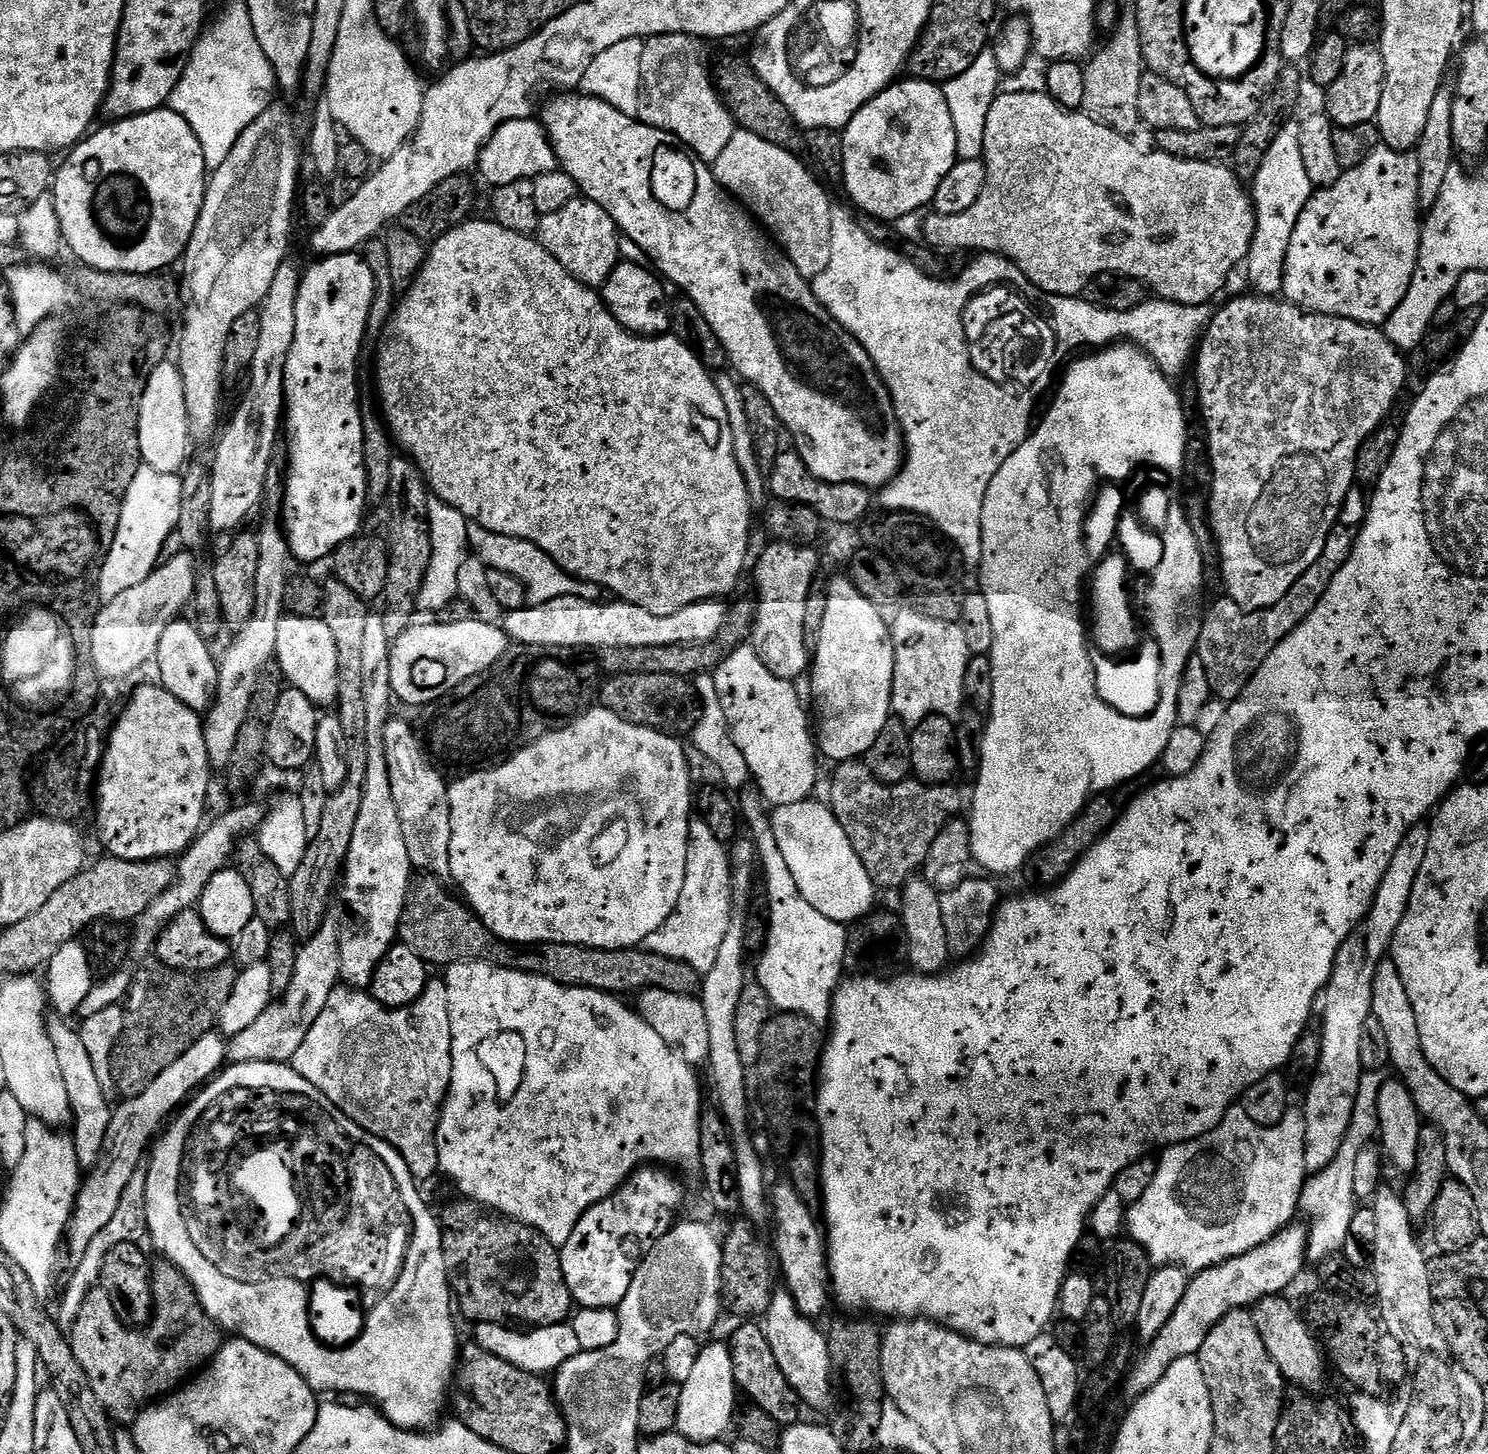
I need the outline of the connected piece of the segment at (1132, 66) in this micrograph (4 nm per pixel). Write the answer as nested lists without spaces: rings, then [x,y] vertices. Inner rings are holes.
[[[1128,10],[1121,15],[1115,30],[1110,33],[1107,40],[1108,45],[1105,46],[1104,52],[1097,51],[1087,61],[1089,64],[1083,65],[1086,94],[1082,97],[1082,111],[1085,116],[1097,120],[1102,126],[1131,137],[1132,132],[1142,128],[1138,110],[1138,86],[1146,71],[1135,11]]]

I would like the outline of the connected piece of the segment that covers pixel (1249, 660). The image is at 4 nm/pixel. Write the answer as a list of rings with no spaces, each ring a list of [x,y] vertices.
[[[1332,528],[1326,538],[1326,546],[1322,546],[1322,554],[1318,554],[1318,562],[1290,586],[1286,598],[1273,608],[1263,608],[1257,612],[1244,612],[1233,600],[1221,598],[1216,605],[1209,607],[1202,617],[1200,640],[1196,644],[1196,652],[1202,658],[1209,678],[1211,695],[1217,700],[1231,702],[1236,700],[1250,678],[1266,662],[1268,655],[1275,650],[1294,629],[1308,617],[1318,606],[1322,594],[1330,586],[1334,574],[1342,570],[1344,563],[1350,558],[1354,532],[1351,528]]]

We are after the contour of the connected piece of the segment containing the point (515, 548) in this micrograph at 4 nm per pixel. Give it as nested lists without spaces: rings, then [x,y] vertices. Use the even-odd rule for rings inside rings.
[[[469,523],[468,547],[471,555],[480,559],[488,569],[502,570],[524,583],[524,592],[528,595],[528,604],[545,604],[554,602],[554,598],[582,598],[599,601],[602,590],[596,584],[588,584],[585,580],[577,580],[569,572],[563,572],[557,564],[538,546],[526,542],[522,538],[510,538],[506,534],[494,534],[494,530],[486,530],[480,524]]]

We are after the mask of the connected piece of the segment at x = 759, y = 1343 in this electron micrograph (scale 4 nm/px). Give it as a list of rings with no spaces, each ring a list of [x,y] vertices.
[[[740,1322],[732,1332],[732,1340],[727,1341],[728,1353],[732,1359],[732,1369],[736,1379],[737,1389],[748,1395],[747,1399],[757,1408],[766,1410],[774,1422],[782,1426],[801,1423],[800,1395],[792,1389],[790,1382],[786,1382],[786,1374],[782,1374],[782,1366],[774,1358],[774,1350],[770,1350],[770,1342],[766,1342],[763,1327],[756,1322]]]

